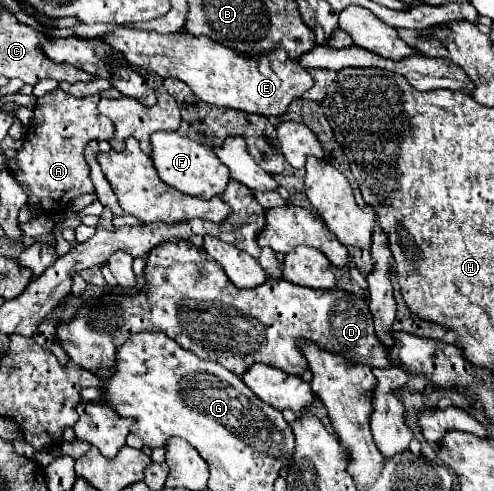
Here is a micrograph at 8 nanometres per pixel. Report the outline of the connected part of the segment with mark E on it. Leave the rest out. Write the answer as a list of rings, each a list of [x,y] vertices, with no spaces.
[[[120,27],[114,33],[110,33],[106,37],[106,43],[110,47],[114,47],[116,51],[122,51],[124,57],[128,59],[128,63],[132,63],[132,67],[136,67],[136,69],[144,67],[144,69],[154,71],[160,77],[176,77],[176,79],[184,81],[194,91],[194,95],[200,97],[204,103],[210,103],[216,107],[240,109],[240,111],[256,113],[256,115],[264,115],[264,117],[282,117],[288,111],[288,105],[294,99],[300,99],[314,85],[314,79],[310,77],[310,73],[298,61],[290,59],[288,53],[280,47],[274,51],[268,51],[264,55],[244,57],[220,43],[212,43],[212,39],[208,39],[208,37],[194,37],[188,33],[160,35],[154,31],[138,31],[138,29],[126,29],[126,27]]]

